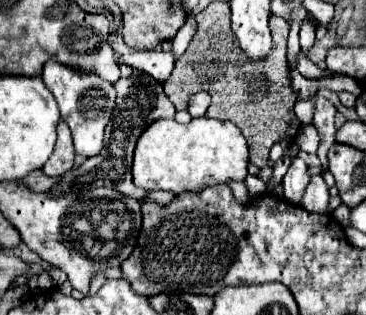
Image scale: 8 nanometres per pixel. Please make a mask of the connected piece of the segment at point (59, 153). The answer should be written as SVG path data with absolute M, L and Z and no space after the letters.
M61 120L57 126L57 144L55 150L51 154L51 158L47 160L47 164L43 166L43 172L47 176L61 176L67 170L73 168L73 158L75 158L75 150L73 150L73 140L71 140L71 130L69 126Z

